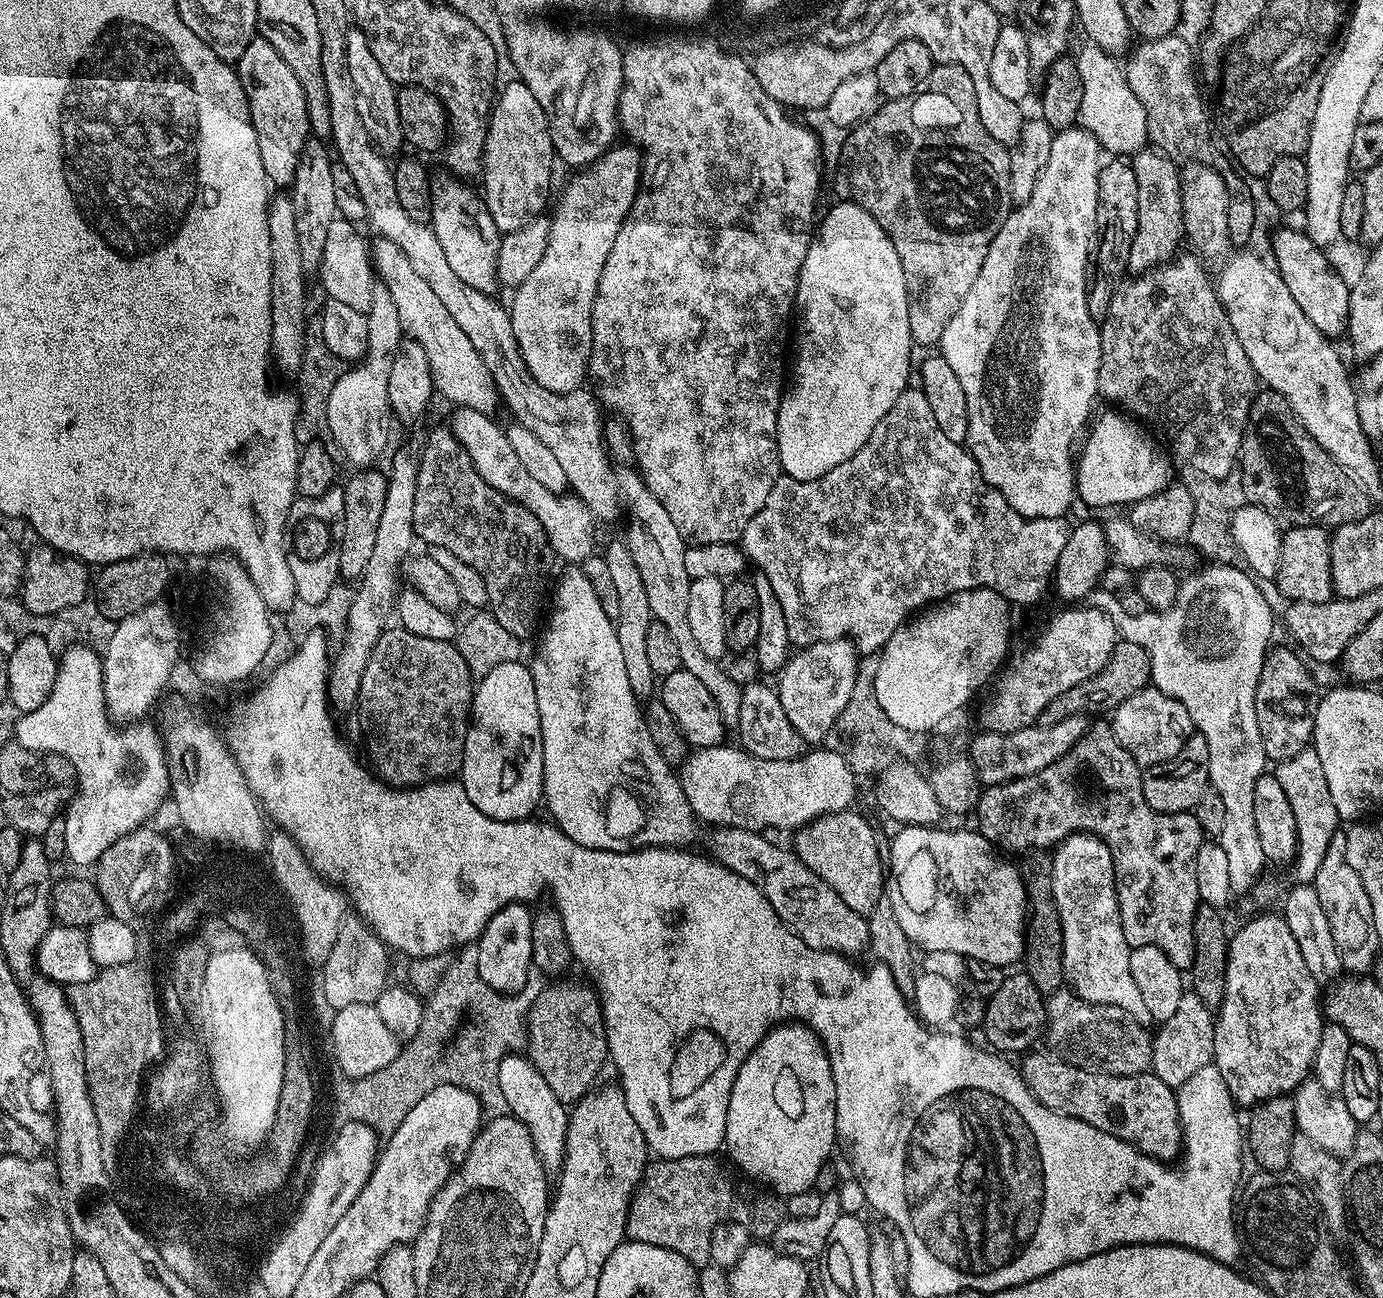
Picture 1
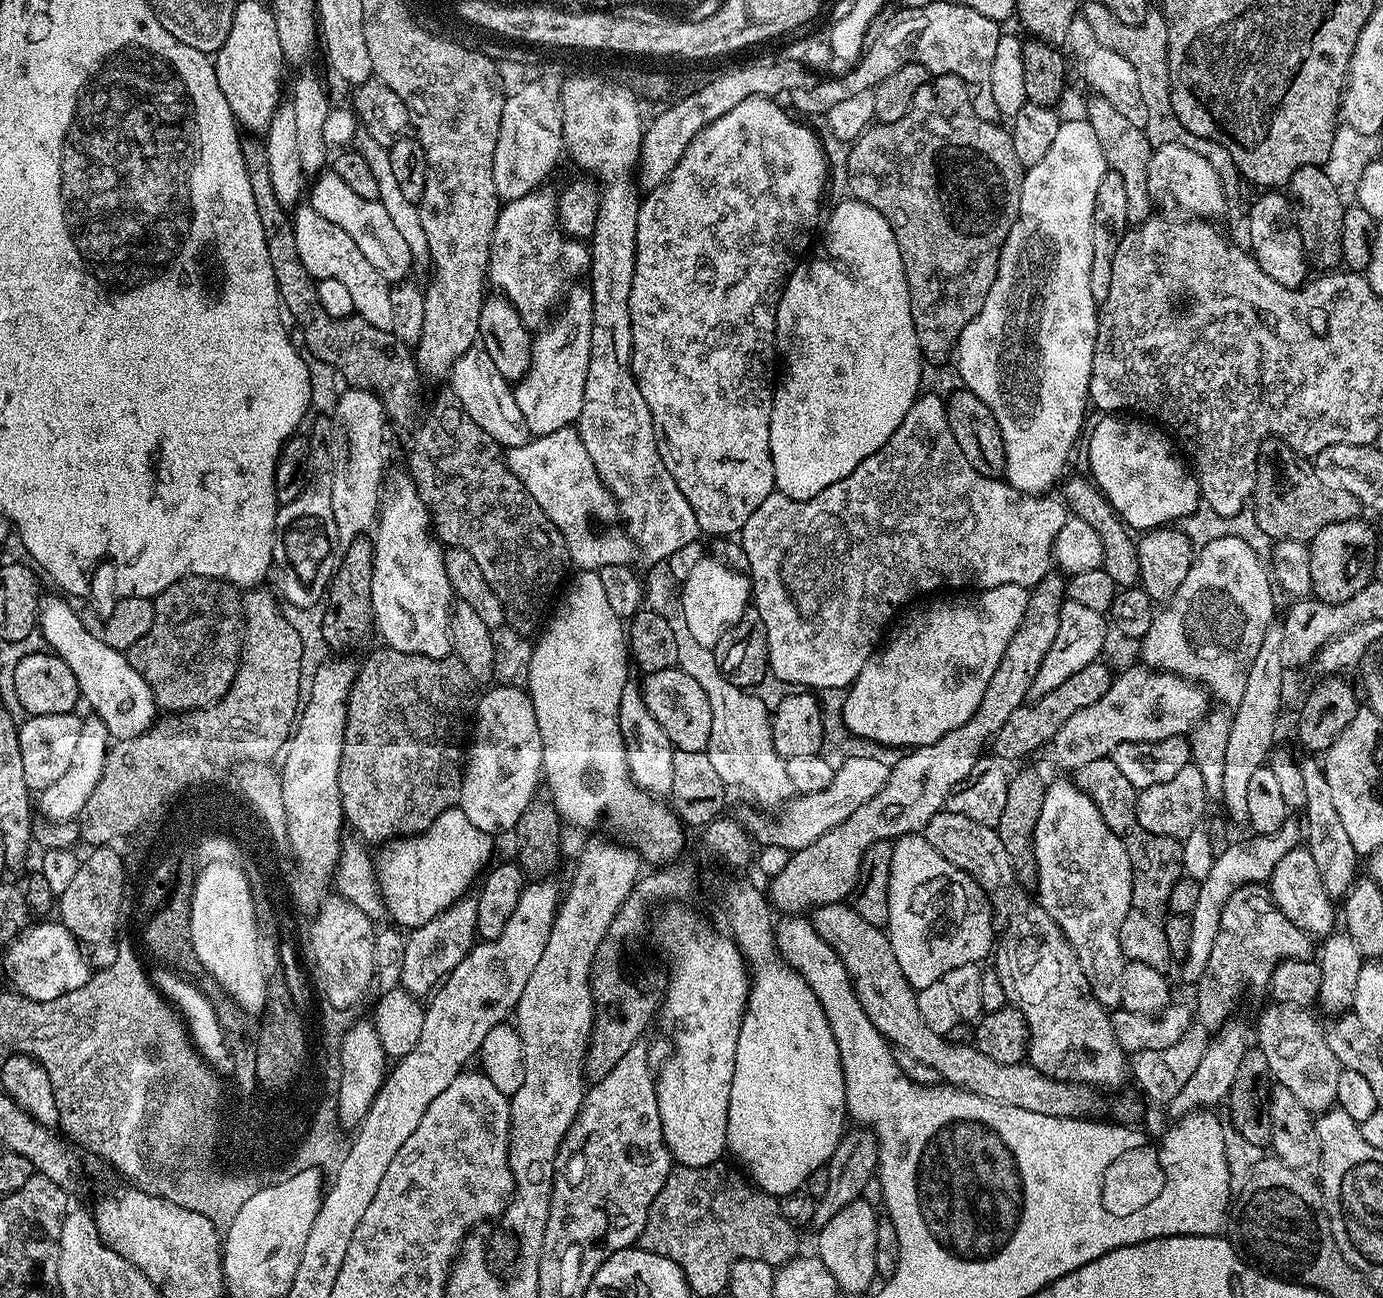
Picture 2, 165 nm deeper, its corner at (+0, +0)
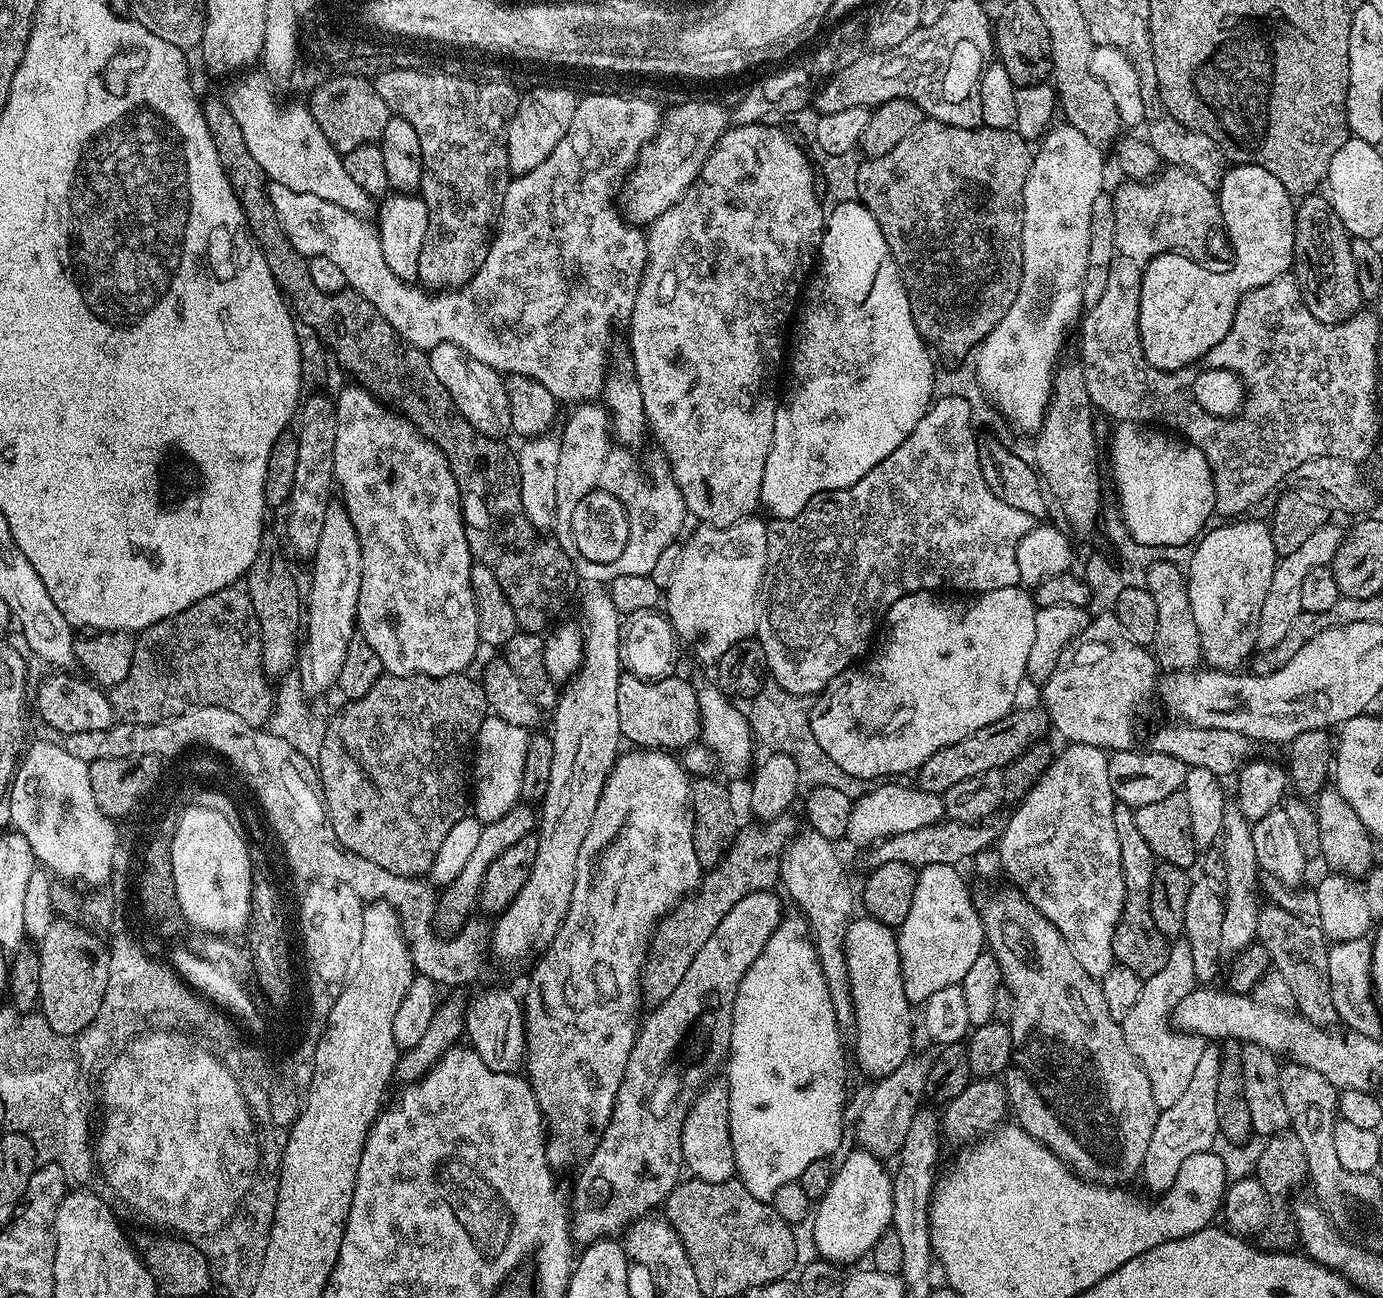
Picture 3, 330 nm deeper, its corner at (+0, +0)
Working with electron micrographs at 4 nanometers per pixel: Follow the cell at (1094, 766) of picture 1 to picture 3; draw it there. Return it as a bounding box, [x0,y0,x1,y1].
[1114,802,1170,978]

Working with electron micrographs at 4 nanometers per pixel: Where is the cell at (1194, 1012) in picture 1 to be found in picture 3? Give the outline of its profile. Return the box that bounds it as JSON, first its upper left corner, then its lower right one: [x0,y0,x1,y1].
[1121,938,1208,1110]

